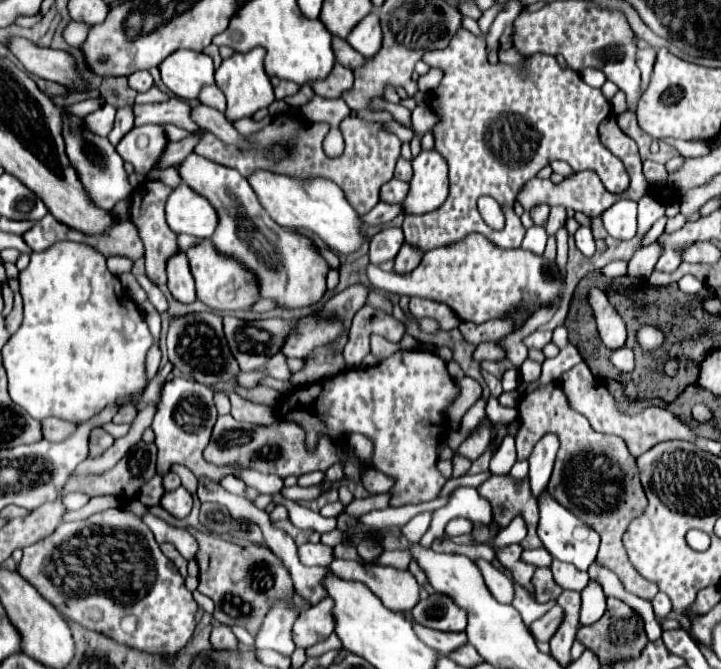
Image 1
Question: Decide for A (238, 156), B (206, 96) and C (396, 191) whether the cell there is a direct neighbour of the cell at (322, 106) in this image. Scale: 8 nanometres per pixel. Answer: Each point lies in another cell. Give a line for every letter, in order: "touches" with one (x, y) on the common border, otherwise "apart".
A: touches (313, 121)
B: apart
C: apart

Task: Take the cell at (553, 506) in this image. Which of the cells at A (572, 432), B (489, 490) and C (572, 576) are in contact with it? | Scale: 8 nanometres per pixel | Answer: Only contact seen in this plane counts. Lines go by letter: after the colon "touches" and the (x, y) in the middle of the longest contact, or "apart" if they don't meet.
A: touches (579, 518)
B: touches (538, 522)
C: touches (573, 565)

